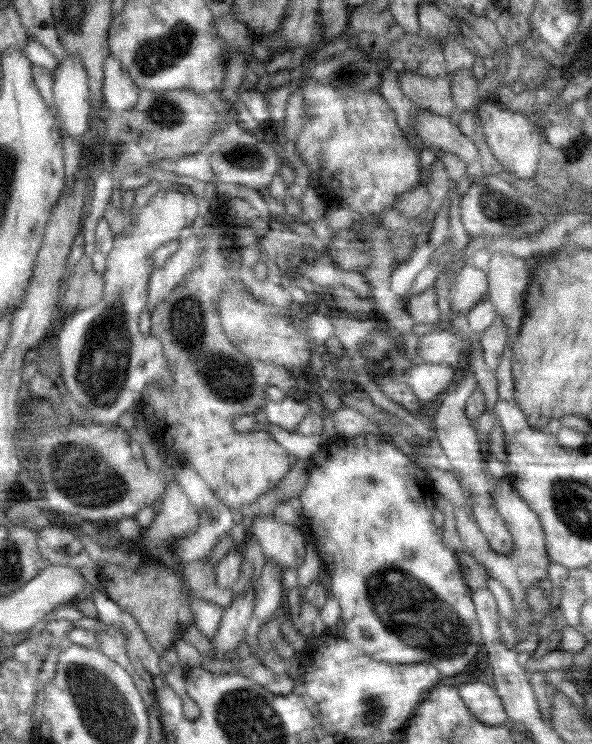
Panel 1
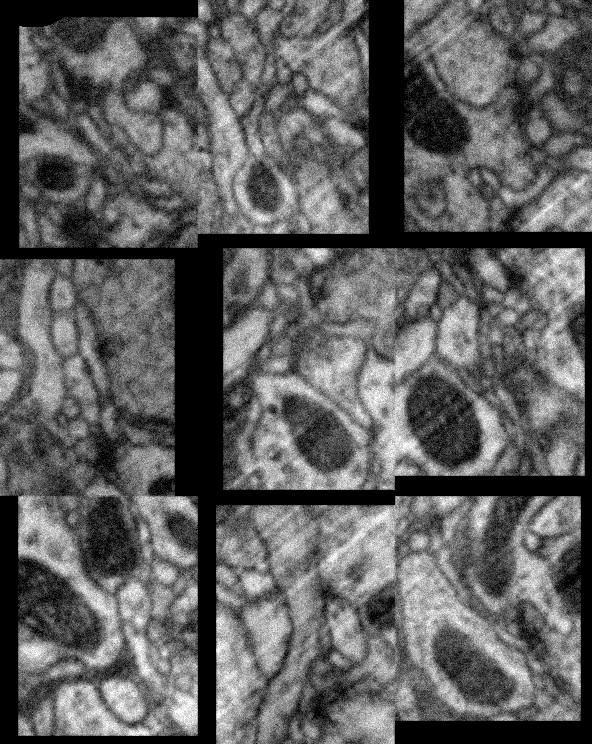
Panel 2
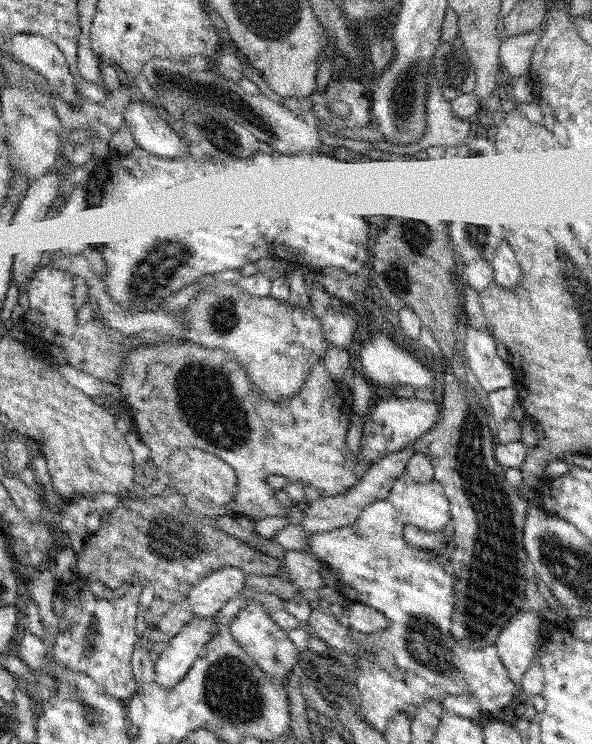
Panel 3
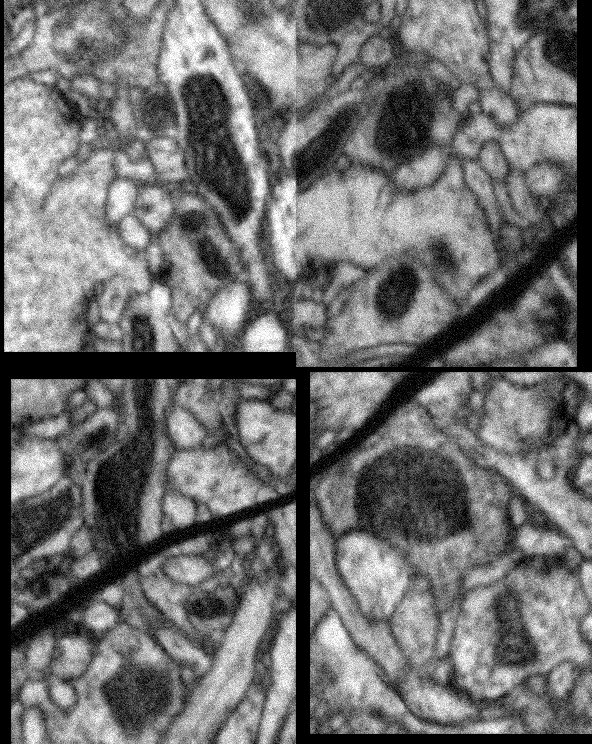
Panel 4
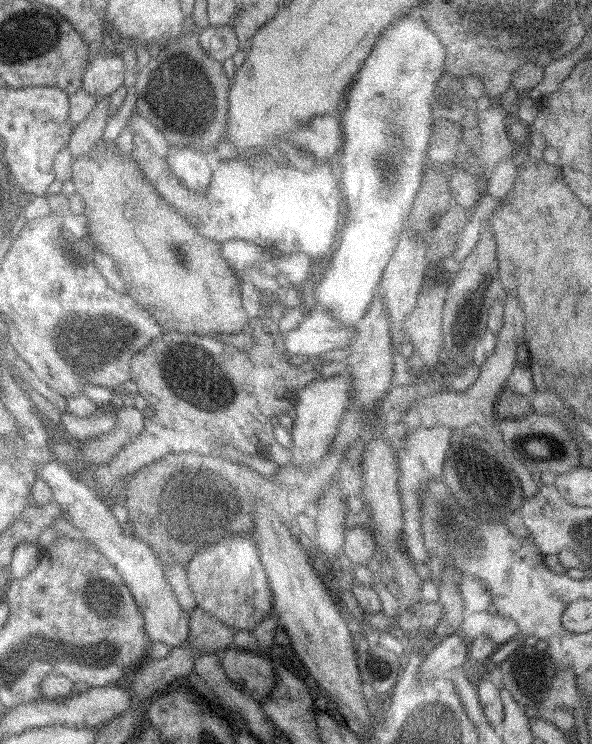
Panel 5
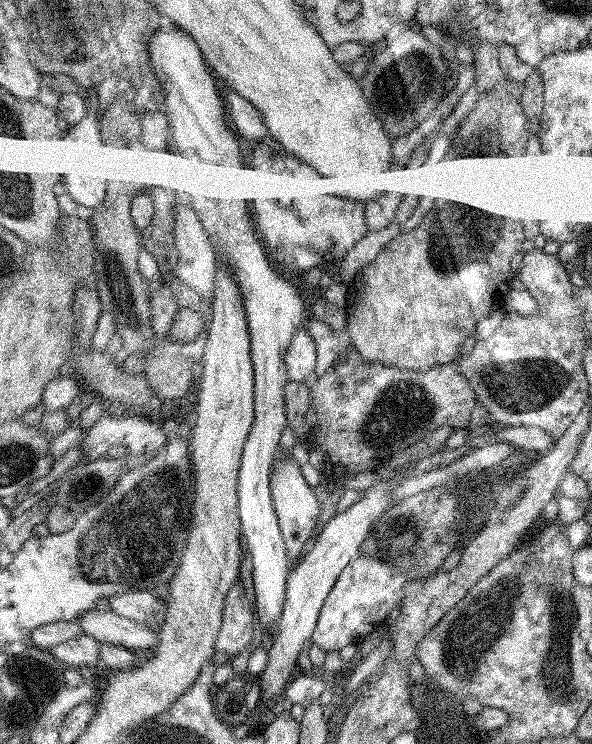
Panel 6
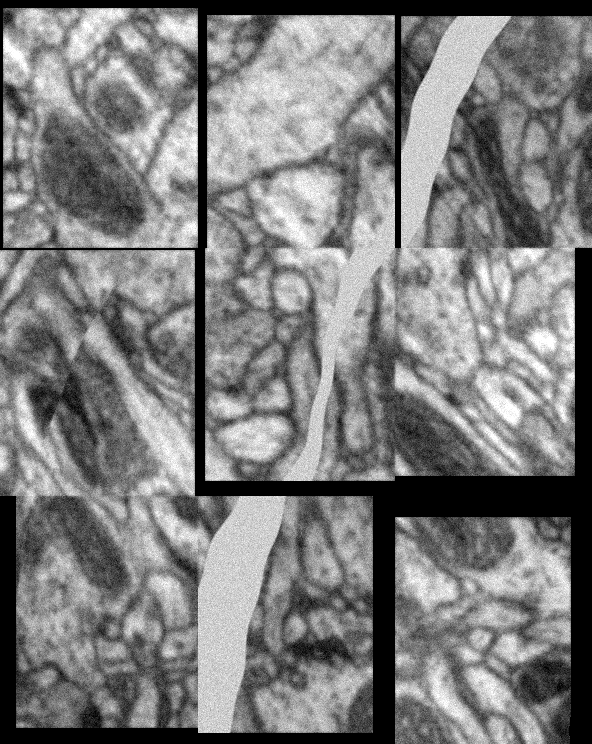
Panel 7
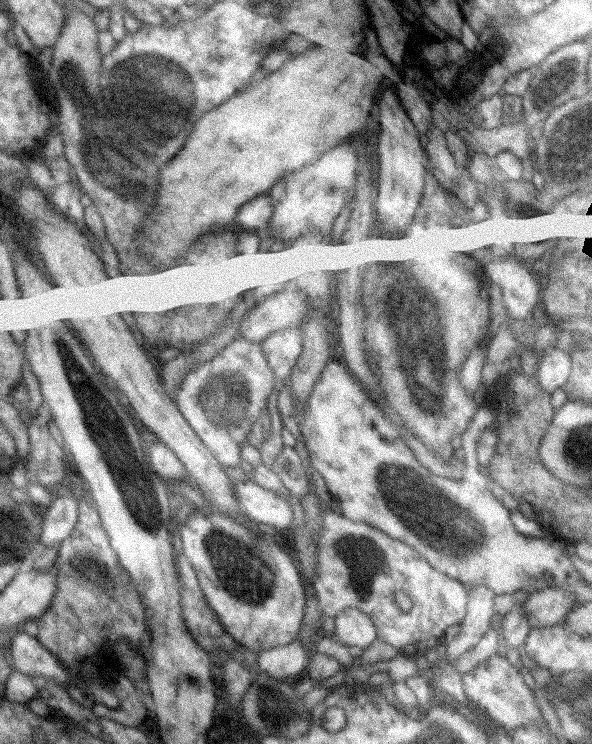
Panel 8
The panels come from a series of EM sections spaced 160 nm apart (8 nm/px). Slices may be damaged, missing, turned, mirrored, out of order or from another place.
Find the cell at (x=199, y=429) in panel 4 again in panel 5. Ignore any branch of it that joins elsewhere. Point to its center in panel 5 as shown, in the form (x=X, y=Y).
(x=479, y=407)

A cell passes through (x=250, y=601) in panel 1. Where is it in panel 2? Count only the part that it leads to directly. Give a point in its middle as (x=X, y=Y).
(x=415, y=344)

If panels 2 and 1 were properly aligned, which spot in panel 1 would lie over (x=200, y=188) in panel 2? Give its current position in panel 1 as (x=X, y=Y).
(x=425, y=200)

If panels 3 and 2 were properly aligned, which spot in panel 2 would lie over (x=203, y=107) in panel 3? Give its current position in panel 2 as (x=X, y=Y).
(x=23, y=140)

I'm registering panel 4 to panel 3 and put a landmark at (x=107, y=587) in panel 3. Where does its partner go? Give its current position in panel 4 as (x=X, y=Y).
(x=497, y=575)

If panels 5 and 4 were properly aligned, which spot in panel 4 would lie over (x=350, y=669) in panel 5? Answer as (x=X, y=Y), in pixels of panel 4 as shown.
(x=240, y=623)

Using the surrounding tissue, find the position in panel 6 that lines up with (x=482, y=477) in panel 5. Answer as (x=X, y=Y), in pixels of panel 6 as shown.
(x=89, y=493)

